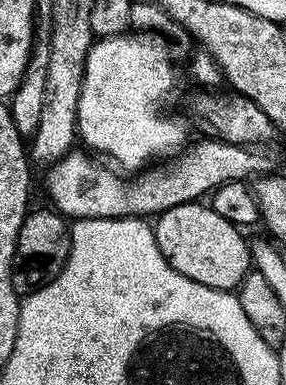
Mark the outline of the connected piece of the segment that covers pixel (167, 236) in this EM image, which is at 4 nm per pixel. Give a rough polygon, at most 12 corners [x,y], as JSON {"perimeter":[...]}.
{"perimeter":[[209,203],[157,213],[176,274],[234,292],[251,271],[243,229]]}

